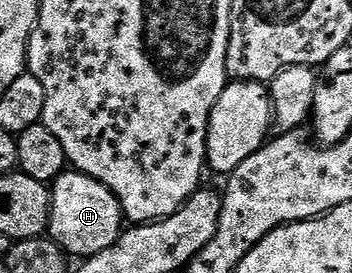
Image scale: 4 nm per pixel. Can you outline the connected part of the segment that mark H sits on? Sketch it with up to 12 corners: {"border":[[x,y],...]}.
{"border":[[65,169],[51,184],[47,234],[97,255],[125,226],[102,181]]}

